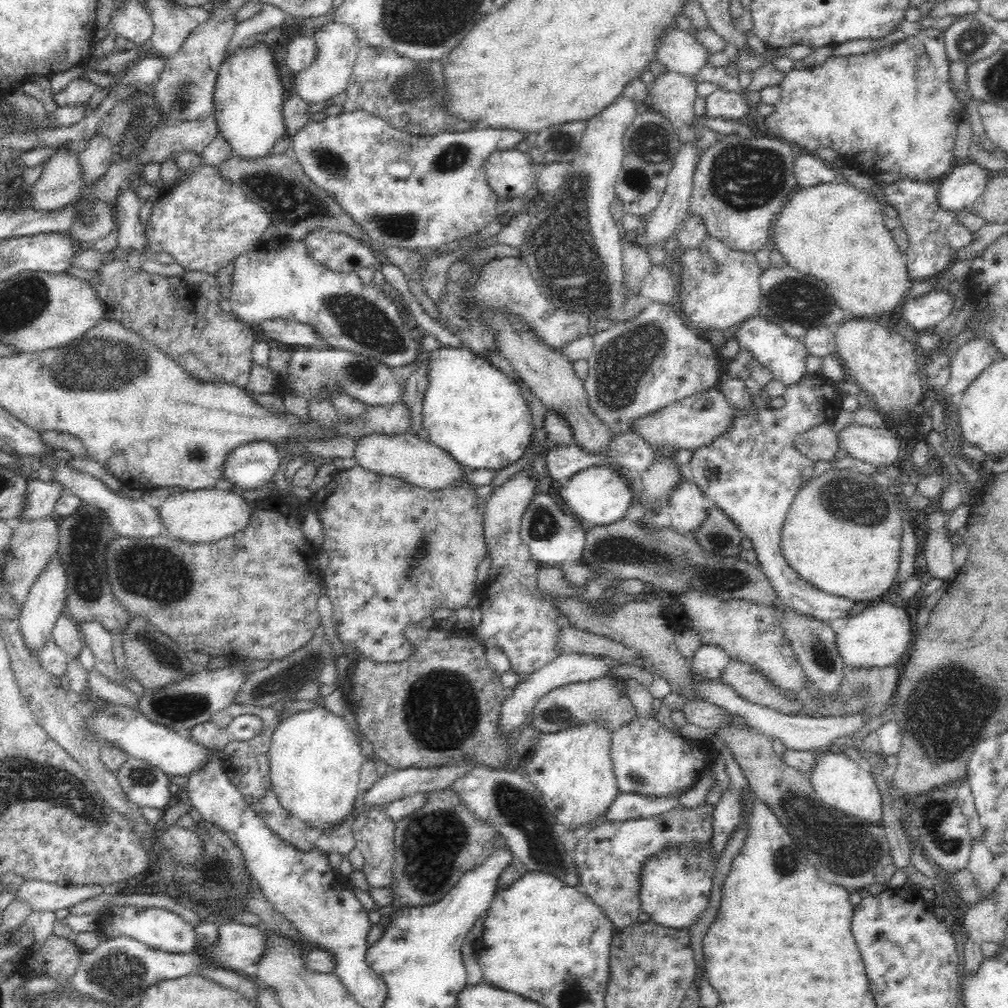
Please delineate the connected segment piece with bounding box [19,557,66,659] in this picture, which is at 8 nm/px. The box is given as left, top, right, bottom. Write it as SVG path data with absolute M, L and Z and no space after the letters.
M56 557L50 566L41 572L34 581L26 602L20 607L19 631L24 639L24 647L30 651L30 655L37 659L39 650L51 639L51 632L56 618L65 610L66 606L66 573L61 560Z

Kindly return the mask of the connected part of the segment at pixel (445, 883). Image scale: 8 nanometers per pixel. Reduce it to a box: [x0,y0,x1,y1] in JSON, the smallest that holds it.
[392,788,497,907]

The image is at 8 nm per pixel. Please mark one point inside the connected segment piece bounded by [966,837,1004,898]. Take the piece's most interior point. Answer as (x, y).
(980, 864)

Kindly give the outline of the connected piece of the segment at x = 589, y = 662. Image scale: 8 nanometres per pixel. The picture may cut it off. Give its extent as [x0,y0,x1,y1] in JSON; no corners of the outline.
[498,652,608,740]

